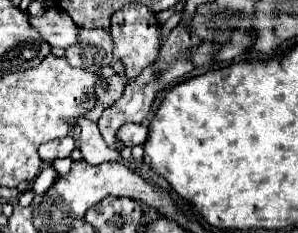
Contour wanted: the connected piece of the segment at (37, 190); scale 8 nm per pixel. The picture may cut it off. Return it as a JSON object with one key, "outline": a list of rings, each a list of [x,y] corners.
{"outline":[[[45,167],[45,169],[41,169],[41,173],[37,175],[37,179],[33,181],[33,185],[31,185],[31,191],[35,193],[35,195],[43,195],[49,187],[51,187],[51,183],[57,179],[57,171],[53,169],[53,167]]]}

